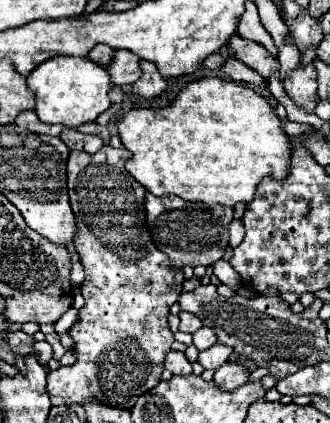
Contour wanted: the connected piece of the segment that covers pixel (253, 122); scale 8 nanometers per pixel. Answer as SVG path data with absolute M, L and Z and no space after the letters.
M203 77L187 83L179 95L161 109L133 107L119 121L117 131L131 157L125 169L153 195L177 195L185 201L201 201L205 205L235 205L239 201L253 201L255 189L261 179L273 173L275 179L283 179L289 173L291 145L281 121L267 103L265 97L251 87L227 81L221 77Z

